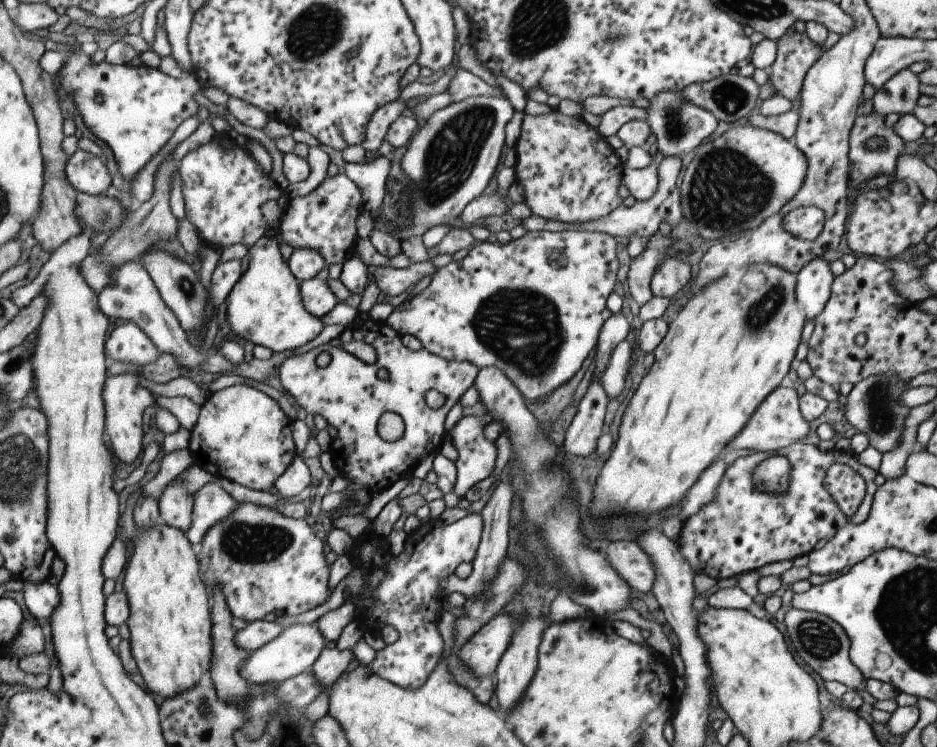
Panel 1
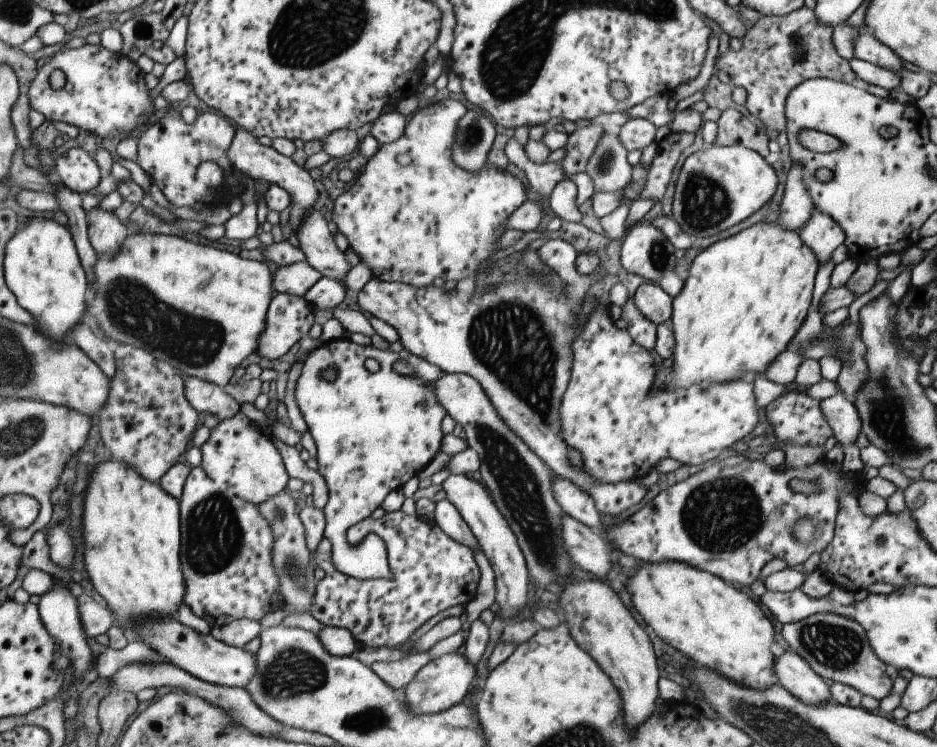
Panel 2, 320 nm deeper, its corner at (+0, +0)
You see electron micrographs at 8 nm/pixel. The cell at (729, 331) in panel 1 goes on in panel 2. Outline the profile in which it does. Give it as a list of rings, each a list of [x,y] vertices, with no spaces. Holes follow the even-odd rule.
[[[757,222],[757,224],[737,232],[733,236],[727,236],[725,240],[719,240],[719,242],[711,244],[708,248],[697,254],[693,258],[691,266],[689,266],[688,273],[683,277],[683,288],[672,299],[670,318],[673,325],[674,346],[671,360],[675,364],[675,370],[672,370],[674,375],[667,382],[667,388],[687,388],[687,386],[699,384],[699,382],[729,382],[729,380],[735,380],[739,376],[739,370],[741,370],[741,373],[749,371],[754,374],[762,374],[765,372],[769,368],[769,364],[773,364],[773,360],[777,360],[777,356],[787,349],[789,340],[797,334],[799,326],[803,324],[803,320],[805,320],[806,314],[809,311],[814,277],[817,270],[817,260],[815,260],[813,252],[805,247],[805,244],[802,244],[798,232],[779,228],[776,222]]]

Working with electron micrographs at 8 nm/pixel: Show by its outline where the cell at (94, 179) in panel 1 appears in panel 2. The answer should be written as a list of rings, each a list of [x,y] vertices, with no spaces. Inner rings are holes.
[[[69,148],[55,160],[54,173],[66,188],[75,193],[94,190],[103,176],[100,165],[77,148]]]

